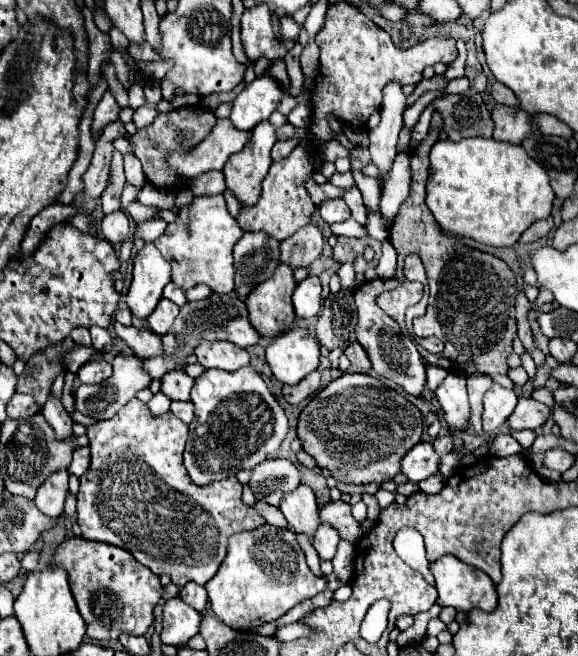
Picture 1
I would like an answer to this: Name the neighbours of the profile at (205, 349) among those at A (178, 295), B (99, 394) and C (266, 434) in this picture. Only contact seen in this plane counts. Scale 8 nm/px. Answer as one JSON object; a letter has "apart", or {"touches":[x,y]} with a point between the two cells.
{"A":"apart","B":"apart","C":{"touches":[227,370]}}

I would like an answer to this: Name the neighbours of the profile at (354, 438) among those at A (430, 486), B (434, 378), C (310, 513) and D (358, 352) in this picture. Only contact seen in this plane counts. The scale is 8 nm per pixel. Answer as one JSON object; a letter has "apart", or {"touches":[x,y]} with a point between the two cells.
{"A":"apart","B":"apart","C":"apart","D":{"touches":[358,371]}}

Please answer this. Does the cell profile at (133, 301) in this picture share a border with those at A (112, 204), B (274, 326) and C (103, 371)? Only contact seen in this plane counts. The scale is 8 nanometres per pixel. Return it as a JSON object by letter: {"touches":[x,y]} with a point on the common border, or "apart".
{"A":"apart","B":"apart","C":"apart"}

